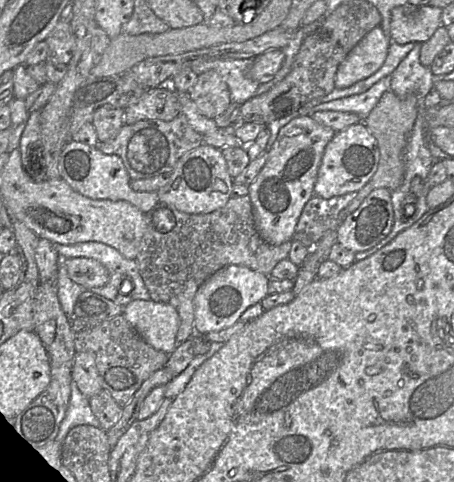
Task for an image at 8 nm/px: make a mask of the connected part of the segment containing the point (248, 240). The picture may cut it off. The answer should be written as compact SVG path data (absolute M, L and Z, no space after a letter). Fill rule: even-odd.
M250 196L231 197L228 203L208 214L187 214L173 205L158 202L145 213L146 230L135 259L151 300L172 305L179 315L178 344L194 332L194 297L200 286L228 265L245 266L270 276L273 268L288 258L292 240L274 246L259 235Z

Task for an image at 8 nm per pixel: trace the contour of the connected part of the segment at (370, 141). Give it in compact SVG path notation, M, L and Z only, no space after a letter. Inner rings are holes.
M363 122L337 132L326 145L318 169L314 195L324 199L359 191L373 176L379 162L377 140Z

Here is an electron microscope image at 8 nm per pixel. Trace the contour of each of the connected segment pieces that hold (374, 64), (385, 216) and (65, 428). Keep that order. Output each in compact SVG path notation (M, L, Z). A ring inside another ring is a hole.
M380 26L375 27L340 63L335 88L347 88L374 74L384 63L391 39Z
M373 190L337 229L337 242L359 253L371 249L391 231L394 222L391 191Z
M72 380L70 383L70 399L65 417L60 424L59 431L54 440L55 444L62 448L62 443L68 432L79 425L91 425L93 427L100 427L99 420L93 414L89 398L87 398L78 389L76 383Z

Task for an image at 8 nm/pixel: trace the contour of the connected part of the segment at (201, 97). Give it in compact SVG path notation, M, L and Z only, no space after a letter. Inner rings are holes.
M214 70L198 75L197 82L188 95L200 114L212 120L222 115L231 104L226 82Z

